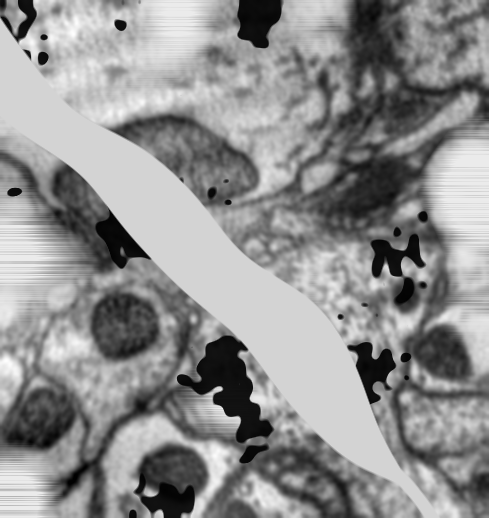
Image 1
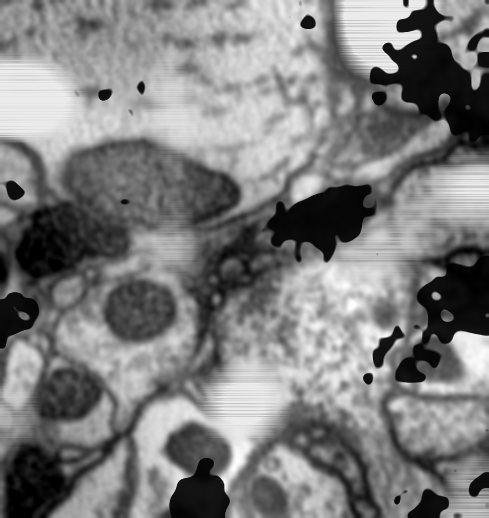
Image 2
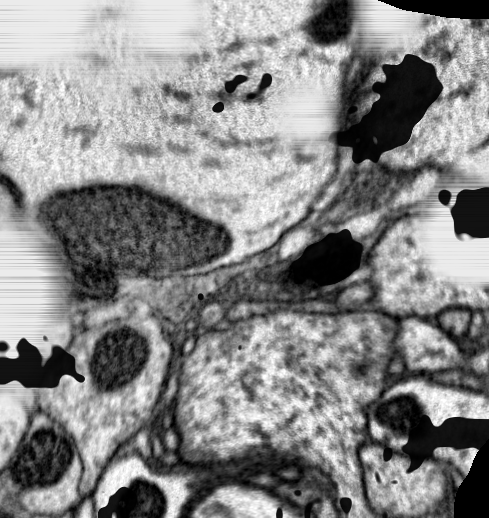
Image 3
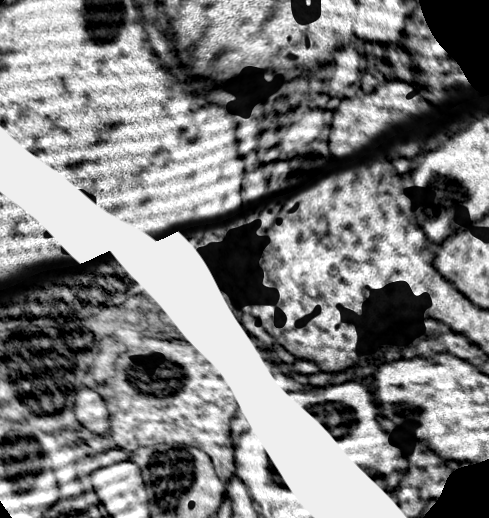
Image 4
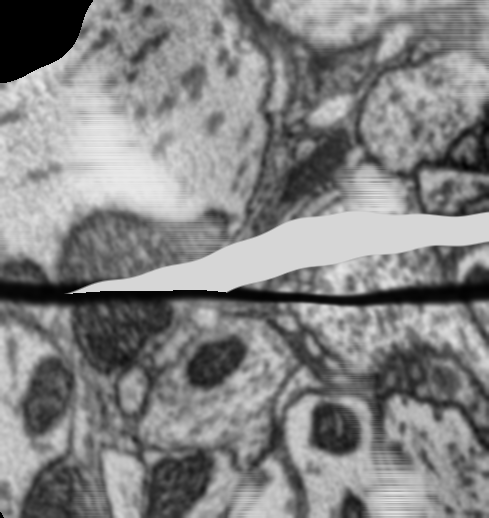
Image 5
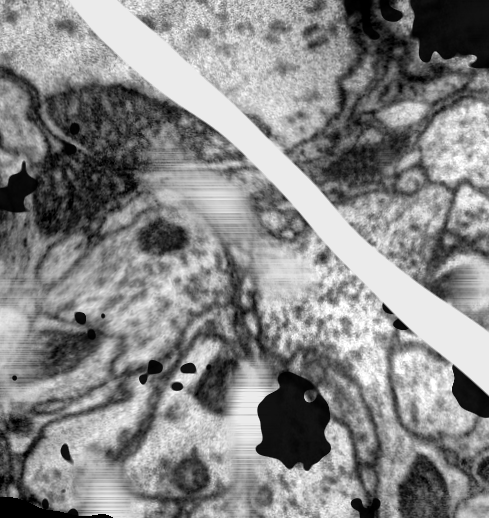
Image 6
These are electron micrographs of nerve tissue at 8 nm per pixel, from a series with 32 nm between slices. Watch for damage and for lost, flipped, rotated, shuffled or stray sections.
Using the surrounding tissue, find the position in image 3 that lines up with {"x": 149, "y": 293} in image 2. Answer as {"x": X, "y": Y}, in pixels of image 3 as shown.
{"x": 131, "y": 339}

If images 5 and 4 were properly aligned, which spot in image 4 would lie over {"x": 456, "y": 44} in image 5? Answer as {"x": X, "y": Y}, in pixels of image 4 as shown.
{"x": 395, "y": 81}

